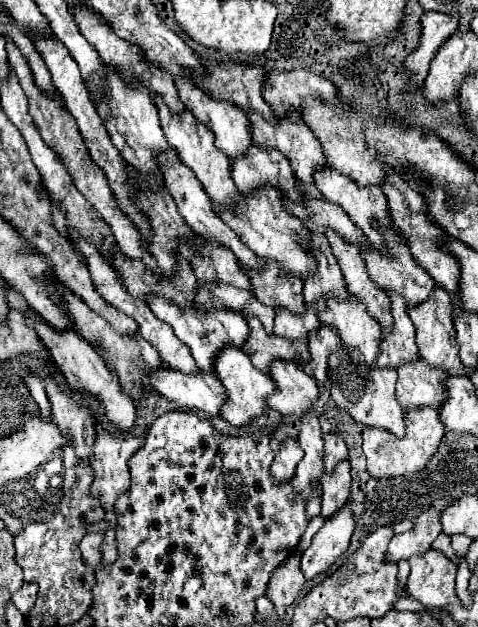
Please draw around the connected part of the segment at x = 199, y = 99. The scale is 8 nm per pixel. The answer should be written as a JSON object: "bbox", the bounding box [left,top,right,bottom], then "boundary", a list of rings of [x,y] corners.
{"bbox":[176,79,254,161],"boundary":[[[178,79],[176,81],[176,89],[180,93],[182,103],[186,105],[186,109],[190,109],[196,117],[196,121],[200,121],[202,125],[210,127],[210,131],[214,133],[214,145],[230,159],[234,161],[240,155],[246,155],[250,151],[250,147],[254,145],[252,141],[252,129],[250,129],[250,121],[246,117],[246,113],[242,109],[238,109],[236,105],[228,105],[226,101],[216,101],[212,99],[208,93],[204,93],[202,89],[198,89],[190,79]]]}

